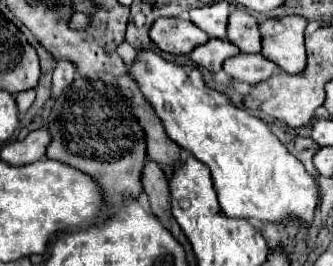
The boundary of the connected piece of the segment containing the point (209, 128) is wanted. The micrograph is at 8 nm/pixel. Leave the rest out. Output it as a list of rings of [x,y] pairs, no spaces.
[[[149,48],[137,50],[137,58],[131,66],[127,66],[127,70],[129,76],[137,82],[145,100],[161,118],[167,136],[211,168],[211,178],[219,196],[221,210],[229,218],[257,218],[261,222],[279,222],[291,216],[301,218],[305,224],[311,224],[317,204],[317,184],[307,174],[303,164],[287,152],[287,148],[277,140],[277,136],[263,120],[251,116],[245,110],[239,110],[227,94],[209,88],[197,68],[169,62],[161,58],[159,52],[153,52]]]

